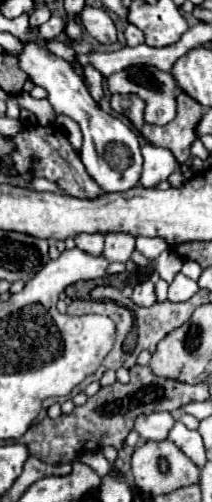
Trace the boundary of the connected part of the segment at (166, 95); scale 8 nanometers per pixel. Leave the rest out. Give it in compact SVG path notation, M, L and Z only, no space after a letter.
M129 66L109 76L109 90L139 96L145 102L145 120L149 124L163 126L175 118L177 82L171 72L155 66Z

